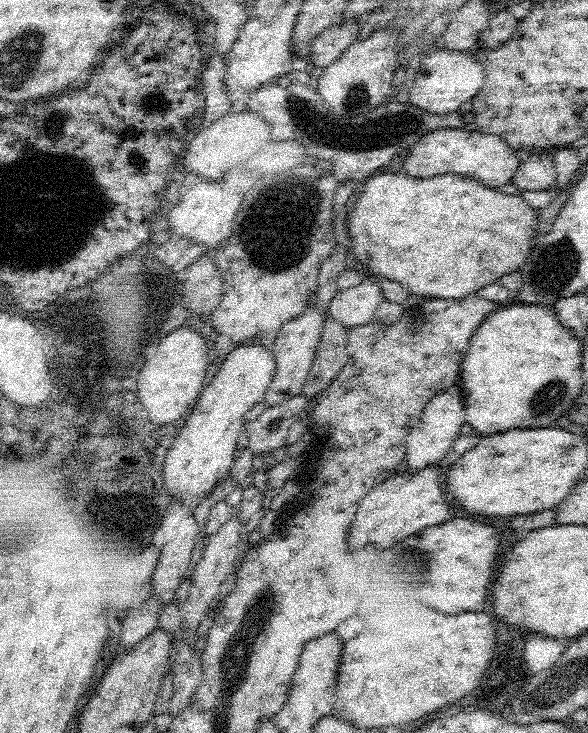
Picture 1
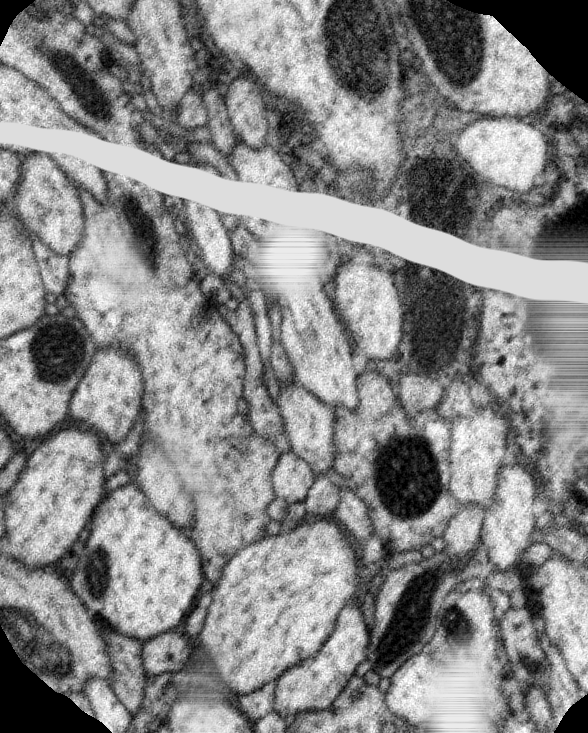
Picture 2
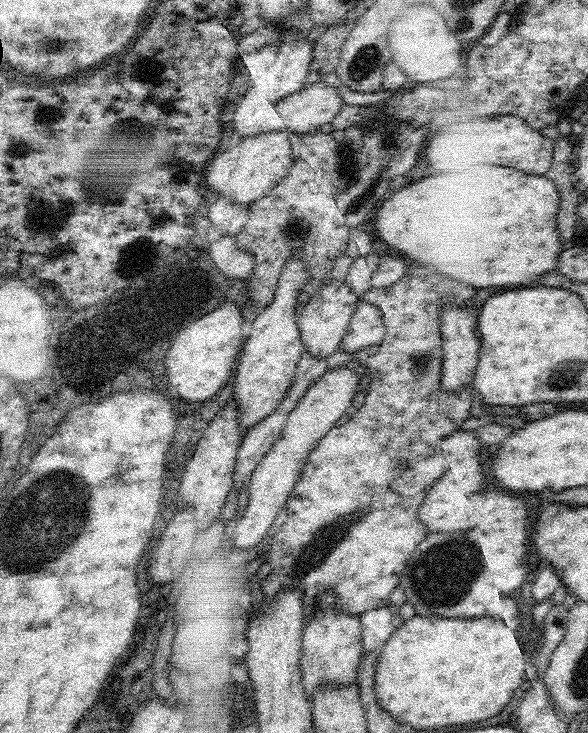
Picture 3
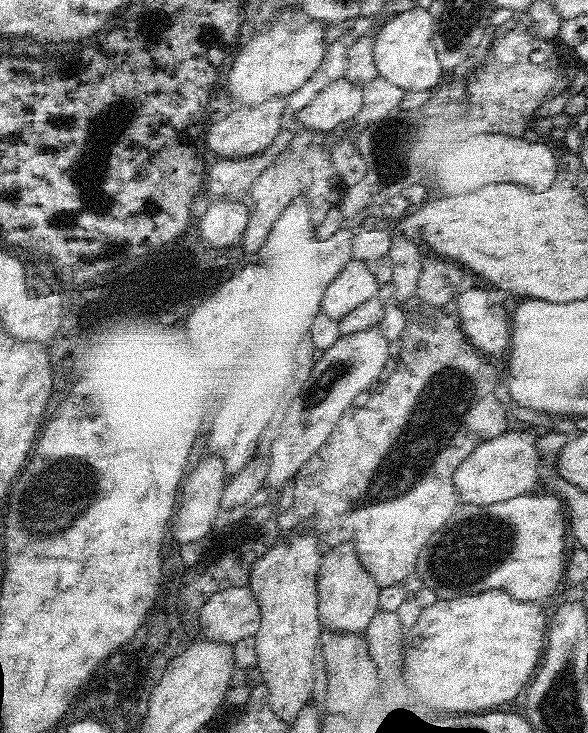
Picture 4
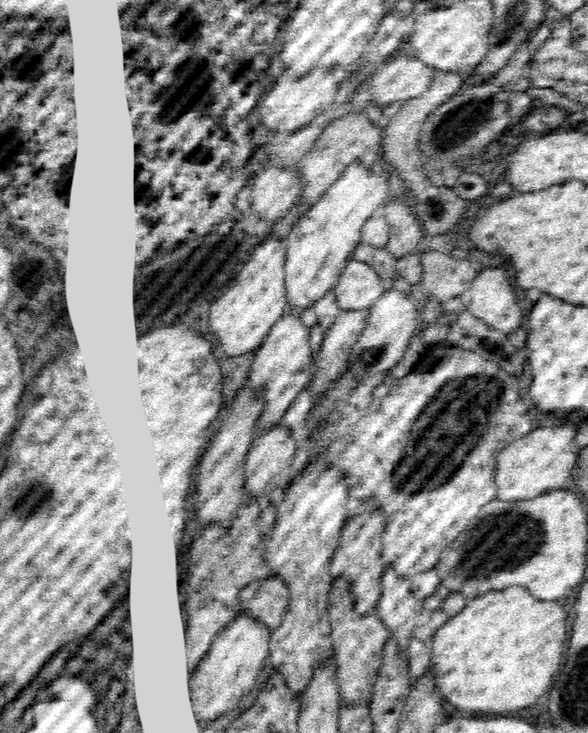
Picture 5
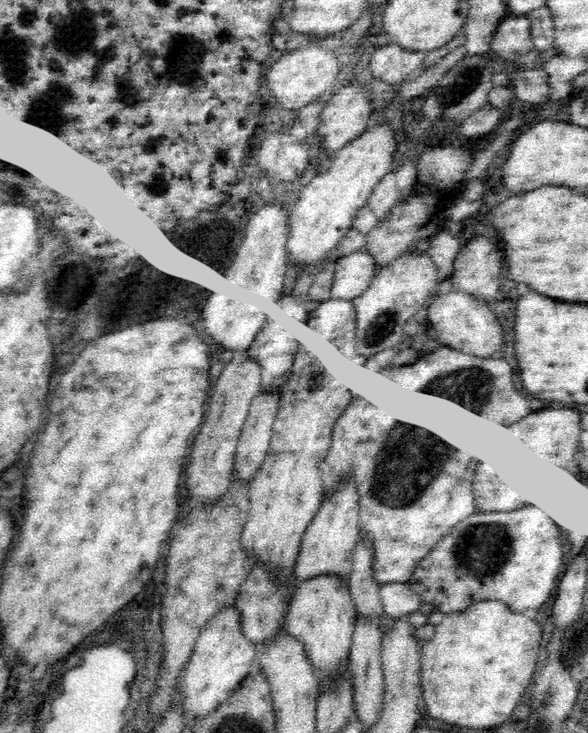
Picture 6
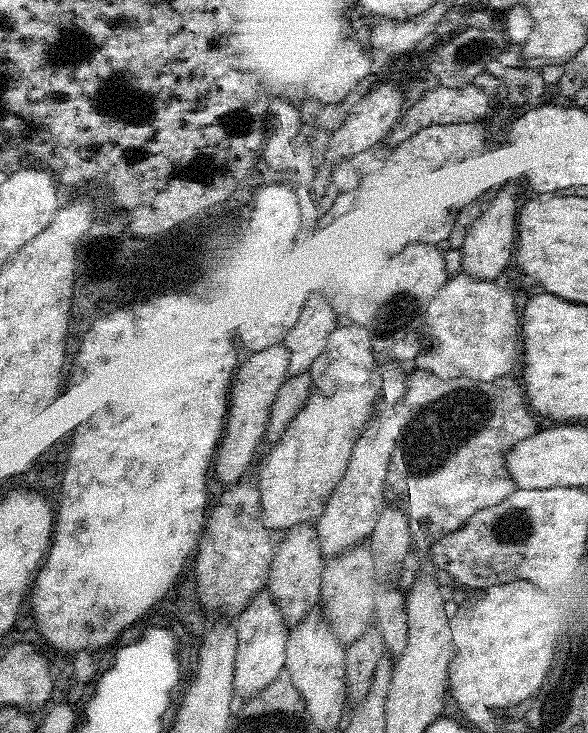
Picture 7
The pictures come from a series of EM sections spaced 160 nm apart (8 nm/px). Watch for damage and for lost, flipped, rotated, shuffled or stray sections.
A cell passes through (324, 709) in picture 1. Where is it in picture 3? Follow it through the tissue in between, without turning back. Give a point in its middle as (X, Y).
(331, 649)

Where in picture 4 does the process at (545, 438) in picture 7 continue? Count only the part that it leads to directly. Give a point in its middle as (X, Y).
(504, 468)

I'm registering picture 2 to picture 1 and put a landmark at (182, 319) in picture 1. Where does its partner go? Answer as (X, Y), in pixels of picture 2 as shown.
(400, 330)

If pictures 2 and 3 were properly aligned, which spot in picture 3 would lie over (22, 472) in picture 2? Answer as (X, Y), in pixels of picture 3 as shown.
(539, 494)

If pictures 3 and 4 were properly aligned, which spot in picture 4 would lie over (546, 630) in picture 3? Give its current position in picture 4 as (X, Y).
(569, 640)

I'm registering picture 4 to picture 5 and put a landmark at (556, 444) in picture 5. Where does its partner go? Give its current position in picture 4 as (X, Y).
(544, 442)

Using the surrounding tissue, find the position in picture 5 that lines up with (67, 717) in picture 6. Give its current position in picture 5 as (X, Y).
(55, 704)

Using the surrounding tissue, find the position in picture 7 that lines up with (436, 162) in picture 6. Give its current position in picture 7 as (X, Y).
(420, 140)

